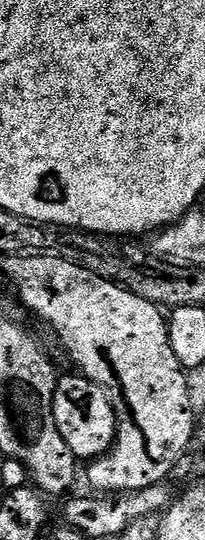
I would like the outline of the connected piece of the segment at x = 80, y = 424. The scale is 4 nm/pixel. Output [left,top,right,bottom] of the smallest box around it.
[52,376,118,463]

